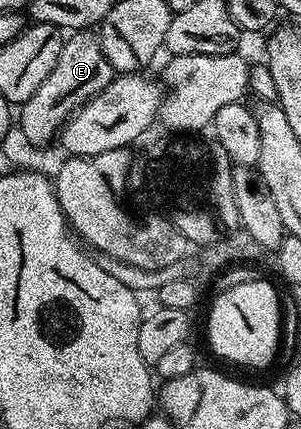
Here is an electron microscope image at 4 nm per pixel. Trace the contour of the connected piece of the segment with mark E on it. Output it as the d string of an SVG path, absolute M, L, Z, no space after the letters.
M74 31L63 40L60 59L56 59L56 67L48 71L48 79L36 87L32 99L21 102L22 114L17 114L16 125L22 128L22 137L30 145L46 145L57 138L62 127L71 115L82 105L88 104L116 74L112 63L102 50L102 44L94 31Z

